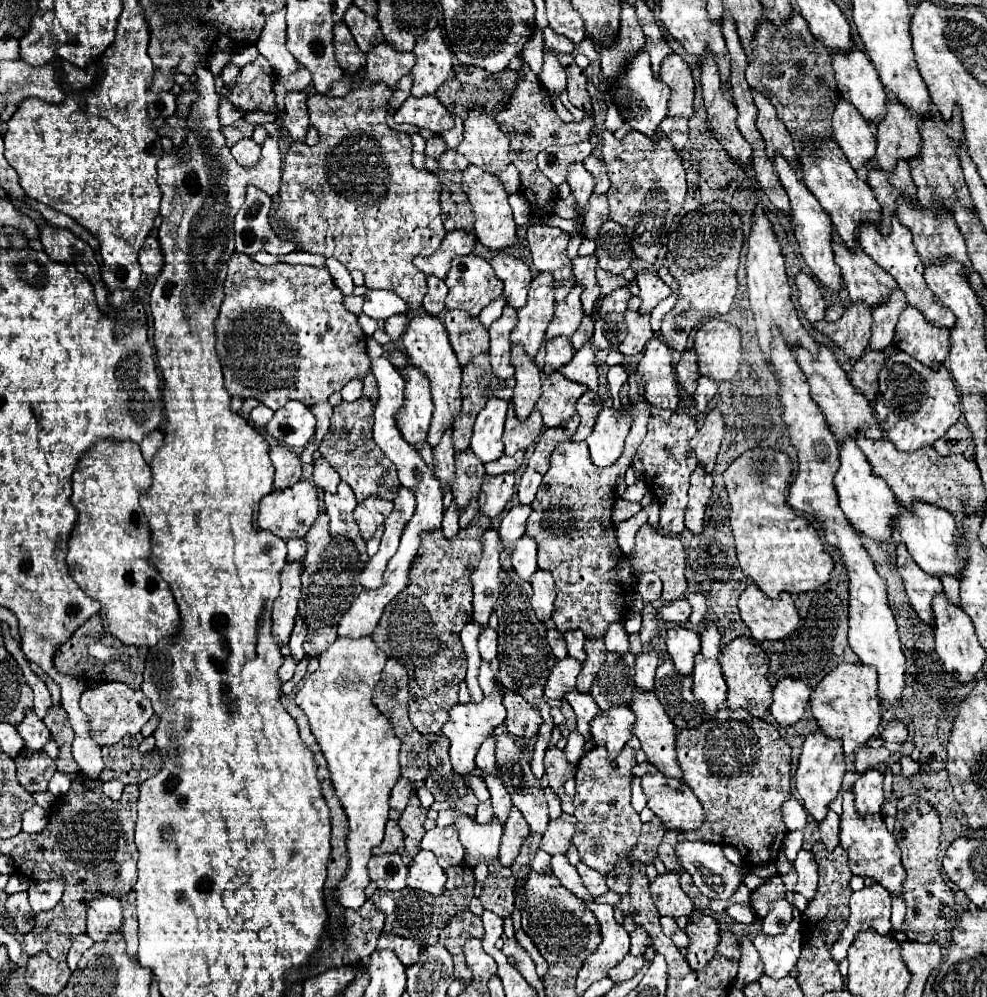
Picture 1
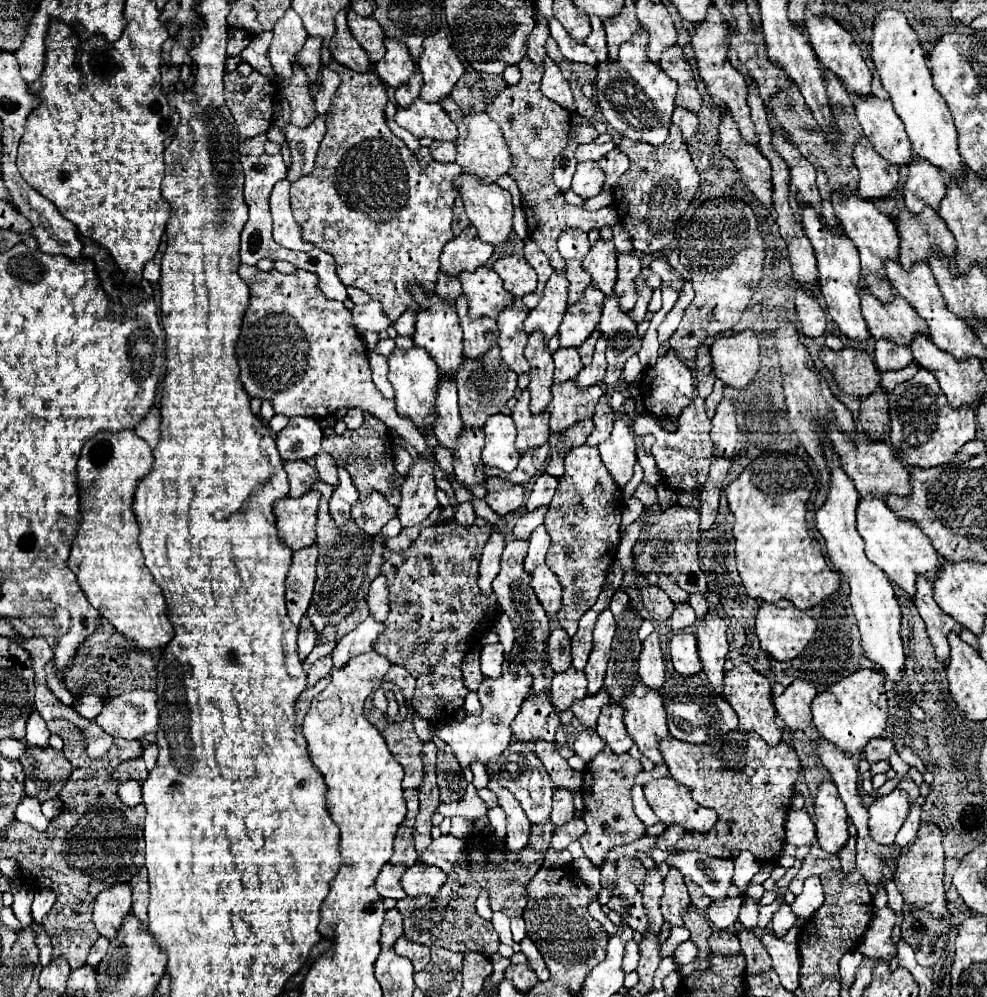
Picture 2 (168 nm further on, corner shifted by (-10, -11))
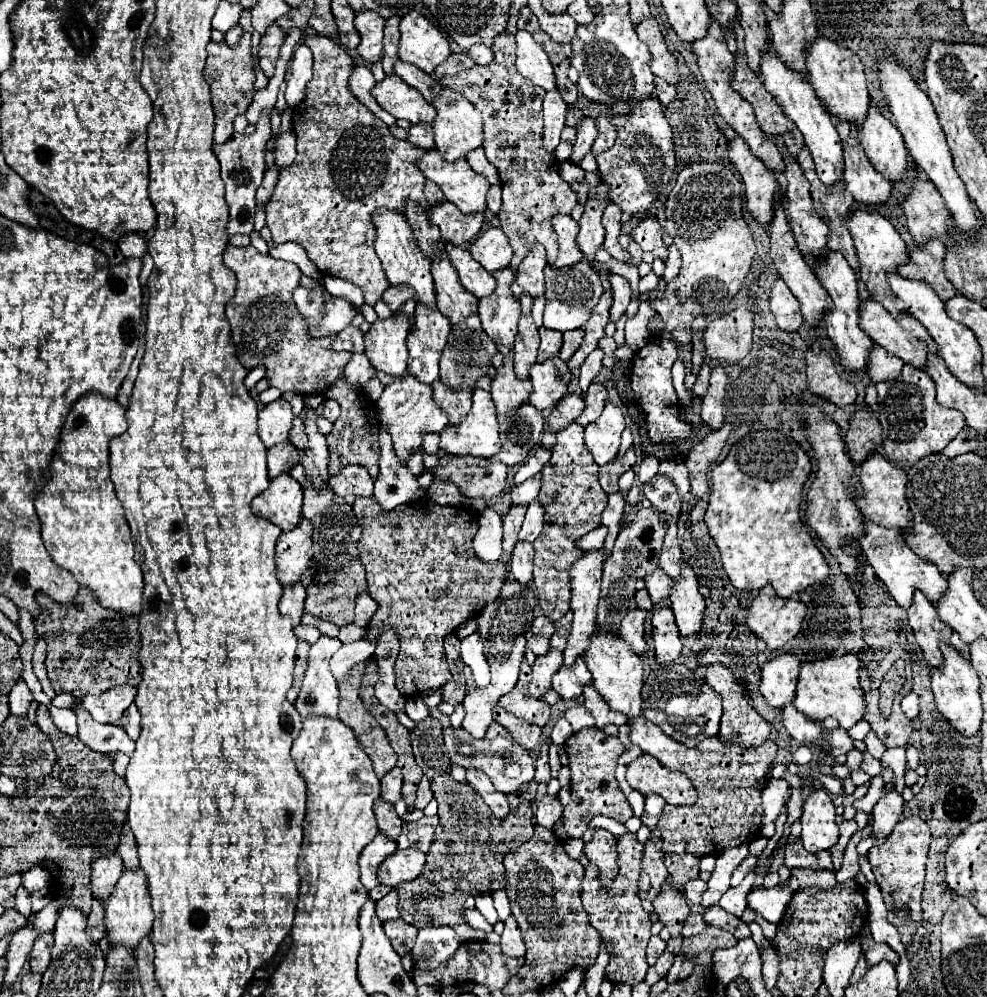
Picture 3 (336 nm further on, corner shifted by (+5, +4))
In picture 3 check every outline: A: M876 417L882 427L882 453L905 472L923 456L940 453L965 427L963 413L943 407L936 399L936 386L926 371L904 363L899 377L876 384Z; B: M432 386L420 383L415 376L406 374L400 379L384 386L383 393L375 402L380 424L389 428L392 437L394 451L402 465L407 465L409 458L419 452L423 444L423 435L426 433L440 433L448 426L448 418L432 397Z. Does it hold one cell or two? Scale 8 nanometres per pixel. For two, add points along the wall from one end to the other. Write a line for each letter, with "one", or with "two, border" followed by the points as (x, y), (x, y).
A: one
B: one

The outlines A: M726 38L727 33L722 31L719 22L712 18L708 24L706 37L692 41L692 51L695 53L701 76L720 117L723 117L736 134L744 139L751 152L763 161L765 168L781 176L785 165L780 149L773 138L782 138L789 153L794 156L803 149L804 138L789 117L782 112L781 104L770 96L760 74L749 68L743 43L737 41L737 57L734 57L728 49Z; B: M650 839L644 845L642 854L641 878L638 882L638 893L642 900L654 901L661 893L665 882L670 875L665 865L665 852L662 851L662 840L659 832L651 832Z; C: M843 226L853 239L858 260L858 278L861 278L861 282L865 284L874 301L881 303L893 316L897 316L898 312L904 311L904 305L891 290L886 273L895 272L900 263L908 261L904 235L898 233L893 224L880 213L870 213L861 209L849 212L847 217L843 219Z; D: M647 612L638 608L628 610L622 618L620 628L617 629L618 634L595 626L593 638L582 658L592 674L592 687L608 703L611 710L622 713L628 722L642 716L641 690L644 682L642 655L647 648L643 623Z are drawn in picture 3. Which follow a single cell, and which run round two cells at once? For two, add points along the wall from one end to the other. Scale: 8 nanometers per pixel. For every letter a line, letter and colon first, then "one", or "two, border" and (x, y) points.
A: two, border (734, 57), (729, 83), (751, 105), (759, 128), (772, 138)
B: one
C: one
D: two, border (618, 634), (634, 652), (641, 656)

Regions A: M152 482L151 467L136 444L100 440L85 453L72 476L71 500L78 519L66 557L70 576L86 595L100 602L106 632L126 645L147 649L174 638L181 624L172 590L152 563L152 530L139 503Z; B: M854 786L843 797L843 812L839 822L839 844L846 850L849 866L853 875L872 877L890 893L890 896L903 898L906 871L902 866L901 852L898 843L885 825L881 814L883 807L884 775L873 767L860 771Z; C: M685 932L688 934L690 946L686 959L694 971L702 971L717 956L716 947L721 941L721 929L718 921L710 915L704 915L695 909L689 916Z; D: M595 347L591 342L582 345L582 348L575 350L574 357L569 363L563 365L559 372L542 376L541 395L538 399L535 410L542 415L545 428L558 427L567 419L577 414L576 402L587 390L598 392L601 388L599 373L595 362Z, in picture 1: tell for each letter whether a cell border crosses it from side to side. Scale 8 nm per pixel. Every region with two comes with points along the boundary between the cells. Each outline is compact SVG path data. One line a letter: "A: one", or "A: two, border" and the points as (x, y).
A: one
B: two, border (850, 789), (853, 795), (854, 807), (860, 814), (880, 813)
C: one
D: two, border (558, 372), (569, 380), (581, 384), (586, 390)

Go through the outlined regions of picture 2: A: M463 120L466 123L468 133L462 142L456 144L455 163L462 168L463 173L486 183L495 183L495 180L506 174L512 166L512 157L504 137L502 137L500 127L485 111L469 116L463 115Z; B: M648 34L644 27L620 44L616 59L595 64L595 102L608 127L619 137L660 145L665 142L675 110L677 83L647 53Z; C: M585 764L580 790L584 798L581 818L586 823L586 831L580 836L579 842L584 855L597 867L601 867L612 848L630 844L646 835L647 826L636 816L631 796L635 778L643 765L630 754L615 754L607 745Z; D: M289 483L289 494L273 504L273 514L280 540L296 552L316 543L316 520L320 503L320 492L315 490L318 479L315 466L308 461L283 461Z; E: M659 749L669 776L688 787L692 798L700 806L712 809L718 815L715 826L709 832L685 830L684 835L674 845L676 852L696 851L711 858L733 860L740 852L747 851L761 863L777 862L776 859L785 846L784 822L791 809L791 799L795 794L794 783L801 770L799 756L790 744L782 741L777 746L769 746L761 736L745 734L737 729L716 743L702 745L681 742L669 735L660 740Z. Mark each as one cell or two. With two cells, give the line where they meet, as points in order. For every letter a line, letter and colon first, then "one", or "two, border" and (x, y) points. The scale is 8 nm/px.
A: one
B: one
C: one
D: two, border (314, 487), (297, 497), (287, 495)
E: one

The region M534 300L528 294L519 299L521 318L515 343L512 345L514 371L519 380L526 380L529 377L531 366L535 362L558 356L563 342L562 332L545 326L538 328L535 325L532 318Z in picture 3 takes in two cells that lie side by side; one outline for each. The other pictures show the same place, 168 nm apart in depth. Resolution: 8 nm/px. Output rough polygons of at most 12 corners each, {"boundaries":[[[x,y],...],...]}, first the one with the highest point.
{"boundaries":[[[519,299],[521,318],[512,345],[514,371],[529,377],[538,359],[540,335],[532,318],[534,300]],[[548,327],[538,328],[540,346],[537,362],[560,353],[563,334]]]}

